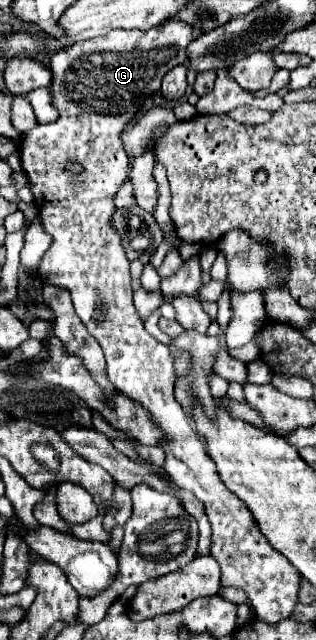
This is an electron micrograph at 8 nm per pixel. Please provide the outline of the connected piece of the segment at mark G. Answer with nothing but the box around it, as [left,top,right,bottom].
[19,20,299,624]

